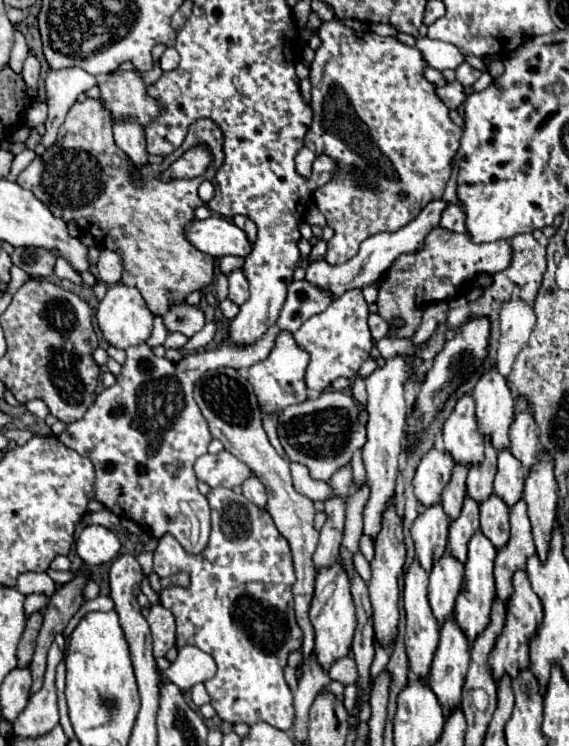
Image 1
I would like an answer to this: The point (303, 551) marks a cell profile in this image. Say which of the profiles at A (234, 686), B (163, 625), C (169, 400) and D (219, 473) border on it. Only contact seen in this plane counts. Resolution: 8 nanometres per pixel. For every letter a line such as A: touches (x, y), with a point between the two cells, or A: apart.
A: touches (294, 573)
B: apart
C: touches (196, 402)
D: touches (240, 460)

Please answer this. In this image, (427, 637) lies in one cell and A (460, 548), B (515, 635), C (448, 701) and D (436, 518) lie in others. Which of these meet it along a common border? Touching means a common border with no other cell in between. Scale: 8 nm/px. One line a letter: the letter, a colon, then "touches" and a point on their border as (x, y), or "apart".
A: apart
B: apart
C: touches (435, 651)
D: touches (422, 565)

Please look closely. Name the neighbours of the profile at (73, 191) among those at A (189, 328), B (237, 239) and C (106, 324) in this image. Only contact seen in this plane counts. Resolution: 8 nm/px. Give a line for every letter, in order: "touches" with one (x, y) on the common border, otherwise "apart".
A: touches (171, 305)
B: touches (193, 245)
C: touches (140, 293)

